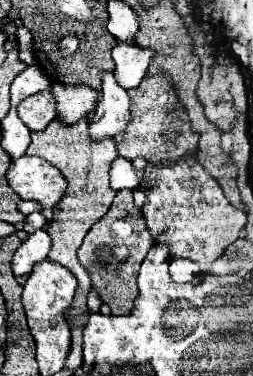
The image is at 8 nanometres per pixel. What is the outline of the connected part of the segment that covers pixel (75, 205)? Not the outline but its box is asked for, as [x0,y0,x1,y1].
[26,116,120,304]

